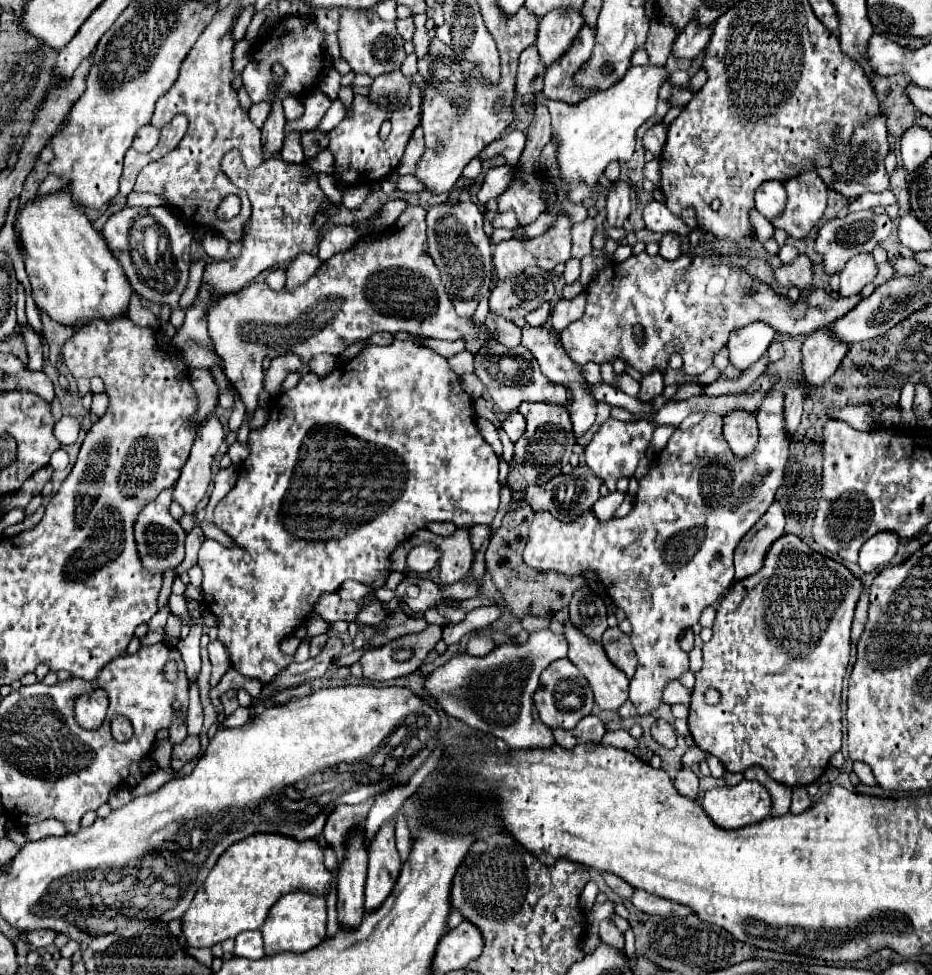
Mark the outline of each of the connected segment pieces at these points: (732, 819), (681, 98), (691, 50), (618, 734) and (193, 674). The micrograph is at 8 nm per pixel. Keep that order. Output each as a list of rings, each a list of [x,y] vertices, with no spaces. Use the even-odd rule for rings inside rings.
[[[740,781],[730,787],[712,787],[700,799],[710,821],[722,829],[740,829],[770,815],[770,795],[758,781]]]
[[[672,89],[672,101],[668,103],[668,107],[674,107],[674,105],[686,105],[692,97],[694,97],[694,93],[690,93],[690,91],[684,91],[684,89]]]
[[[692,21],[674,41],[672,53],[682,59],[694,59],[698,53],[706,49],[710,37],[712,37],[712,27],[704,27],[698,21]]]
[[[624,730],[607,731],[601,740],[602,745],[614,746],[621,749],[633,750],[637,747],[636,740]]]
[[[196,623],[190,627],[190,633],[186,639],[178,643],[178,651],[182,655],[182,661],[186,665],[186,677],[190,683],[198,679],[202,661],[200,661],[200,637],[202,637],[202,625]]]

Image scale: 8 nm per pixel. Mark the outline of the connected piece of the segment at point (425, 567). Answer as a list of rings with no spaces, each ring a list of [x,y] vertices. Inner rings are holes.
[[[418,545],[408,555],[408,569],[412,573],[428,573],[440,559],[440,549],[434,545]]]

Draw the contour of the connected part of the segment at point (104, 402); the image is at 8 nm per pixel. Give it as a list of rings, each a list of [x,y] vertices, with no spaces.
[[[104,393],[102,395],[92,395],[92,409],[90,409],[90,413],[102,417],[106,407],[108,407],[108,397]]]

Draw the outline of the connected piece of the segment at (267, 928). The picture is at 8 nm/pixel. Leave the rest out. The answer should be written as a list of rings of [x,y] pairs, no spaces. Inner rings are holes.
[[[306,891],[286,893],[270,909],[268,919],[260,931],[264,935],[266,955],[282,953],[282,951],[304,953],[308,949],[314,949],[326,937],[326,897],[316,897],[316,895],[306,893]]]

